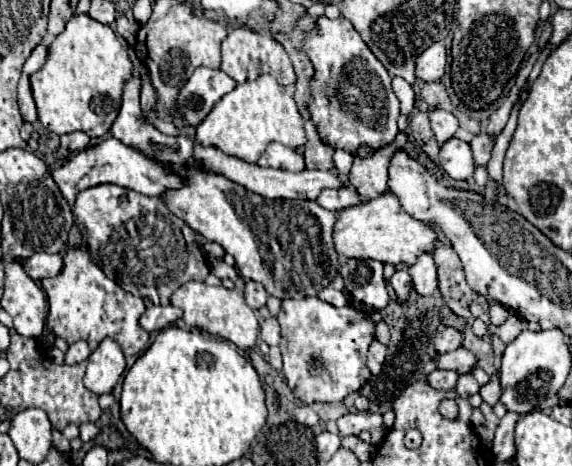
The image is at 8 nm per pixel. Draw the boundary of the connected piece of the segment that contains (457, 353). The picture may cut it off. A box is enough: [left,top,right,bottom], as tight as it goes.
[436,346,478,374]

